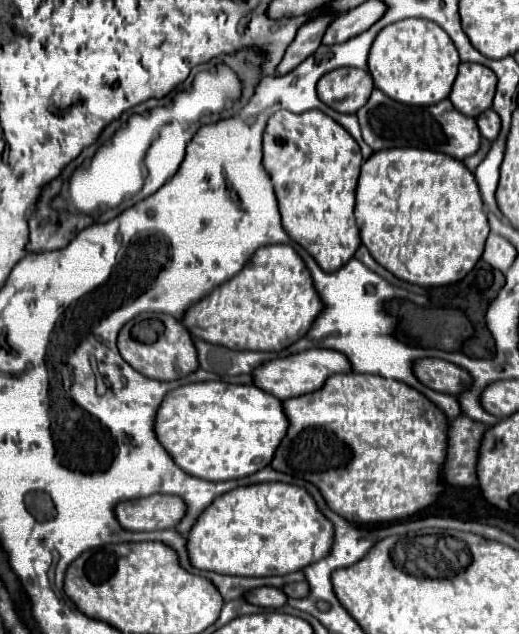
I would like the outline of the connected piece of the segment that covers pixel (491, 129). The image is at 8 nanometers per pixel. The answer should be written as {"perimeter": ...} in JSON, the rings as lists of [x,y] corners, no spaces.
{"perimeter":[[[487,109],[483,115],[477,117],[477,127],[485,139],[495,141],[499,135],[499,129],[501,129],[501,119],[493,109]]]}

